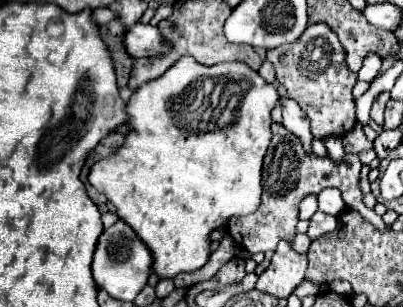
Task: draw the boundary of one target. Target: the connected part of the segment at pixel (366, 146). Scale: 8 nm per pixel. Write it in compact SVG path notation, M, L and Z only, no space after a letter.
M354 124L354 128L348 134L344 134L344 150L346 152L360 154L362 150L370 150L370 148L372 148L372 142L364 136L362 124Z

